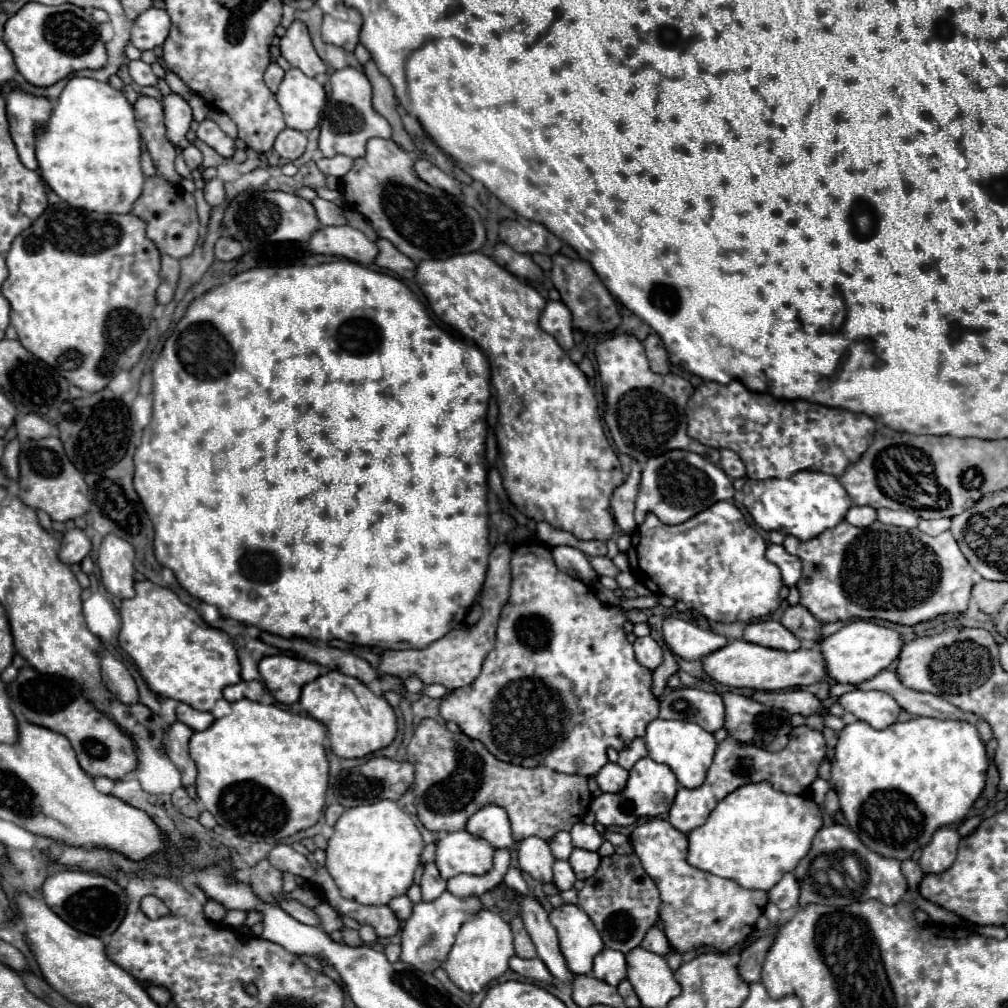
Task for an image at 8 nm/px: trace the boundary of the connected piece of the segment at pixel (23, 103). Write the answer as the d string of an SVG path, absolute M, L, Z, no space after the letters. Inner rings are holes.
M12 89L6 95L6 115L10 123L10 135L16 143L20 161L28 169L38 169L34 153L34 131L40 123L48 121L52 103L46 97L30 95L22 89Z

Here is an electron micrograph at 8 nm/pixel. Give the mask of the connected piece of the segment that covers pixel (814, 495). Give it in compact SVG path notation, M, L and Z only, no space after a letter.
M800 471L788 479L766 479L744 483L744 507L758 527L764 531L780 531L784 535L794 535L802 541L818 537L822 531L836 527L846 511L852 507L840 481L826 473Z

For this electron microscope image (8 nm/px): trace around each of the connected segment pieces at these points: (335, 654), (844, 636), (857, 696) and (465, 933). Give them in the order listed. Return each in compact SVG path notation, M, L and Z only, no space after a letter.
M262 631L258 639L264 641L264 643L268 643L268 645L274 645L278 649L294 651L300 657L310 659L312 663L318 663L324 669L342 671L344 675L356 677L356 679L360 679L366 685L372 683L378 677L376 669L368 661L360 659L358 655L354 655L350 651L342 651L342 649L328 647L328 645L322 645L322 643L310 643L306 639L284 639L284 637L266 633L266 631Z
M862 619L846 623L840 631L836 631L834 635L826 637L820 643L820 651L828 665L828 675L838 683L852 683L852 685L868 681L876 673L886 669L898 657L900 649L902 649L902 639L898 631Z
M854 689L844 693L838 703L844 711L852 713L856 719L868 723L874 729L886 729L898 719L898 703L884 691L860 691Z
M482 909L460 927L452 951L448 953L448 959L442 963L442 967L446 969L450 981L458 985L464 993L478 993L492 979L500 977L508 969L508 959L512 955L514 955L514 945L512 945L510 925L498 913Z

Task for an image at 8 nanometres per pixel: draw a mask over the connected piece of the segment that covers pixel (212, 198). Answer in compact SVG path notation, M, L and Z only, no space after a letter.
M218 177L204 183L204 199L208 205L220 205L224 201L224 185Z

